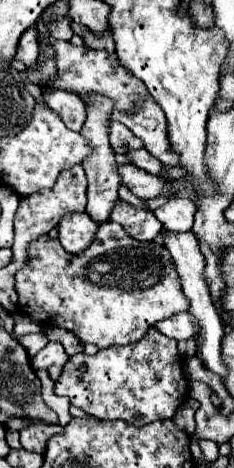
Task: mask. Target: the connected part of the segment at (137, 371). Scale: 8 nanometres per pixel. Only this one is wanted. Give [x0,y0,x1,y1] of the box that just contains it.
[54,327,188,425]

